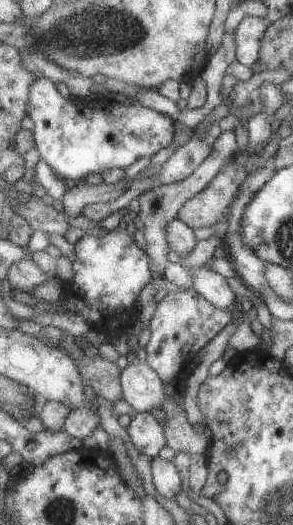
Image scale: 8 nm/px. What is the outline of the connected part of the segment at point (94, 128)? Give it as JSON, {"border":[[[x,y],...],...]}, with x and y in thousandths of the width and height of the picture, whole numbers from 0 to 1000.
{"border":[[[133,147],[102,168],[102,189],[96,202],[96,221],[113,229],[119,242],[113,246],[113,263],[119,267],[119,280],[130,284],[137,301],[154,303],[177,318],[195,331],[205,331],[215,339],[235,343],[283,343],[304,331],[324,331],[328,328],[341,333],[362,324],[386,322],[399,328],[433,320],[433,316],[447,316],[454,309],[468,309],[474,301],[491,297],[519,297],[522,293],[536,293],[549,282],[567,280],[573,274],[584,274],[590,267],[597,267],[597,230],[573,219],[553,217],[543,211],[512,208],[509,204],[495,204],[481,198],[464,198],[451,202],[423,202],[413,196],[403,196],[389,190],[382,183],[345,183],[331,181],[331,187],[307,192],[307,189],[273,189],[215,183],[208,175],[201,175],[201,168],[195,168],[195,158],[171,150],[167,147]]]}

